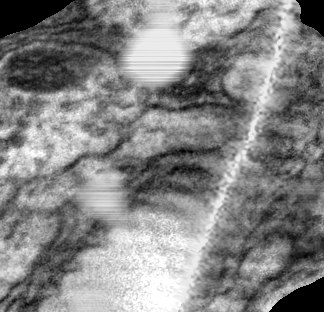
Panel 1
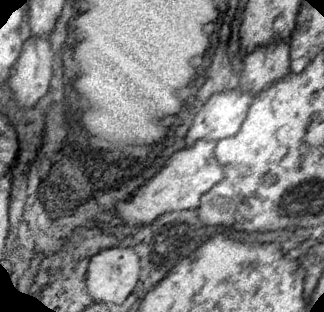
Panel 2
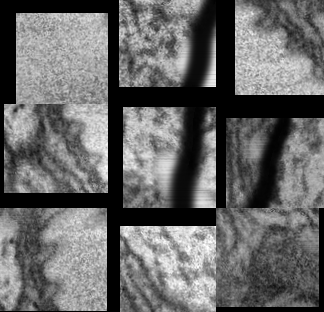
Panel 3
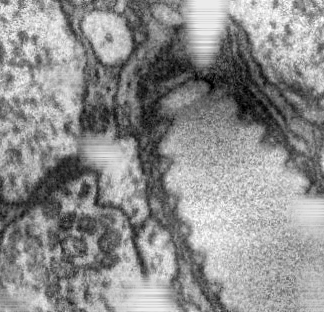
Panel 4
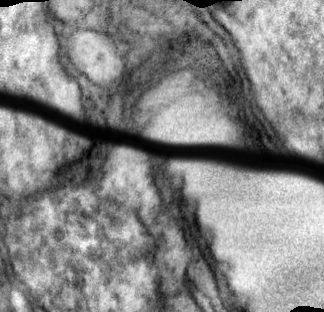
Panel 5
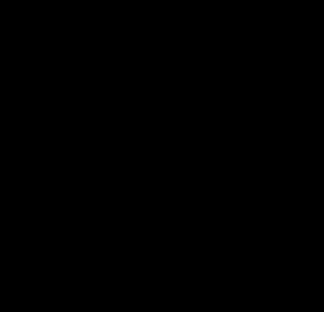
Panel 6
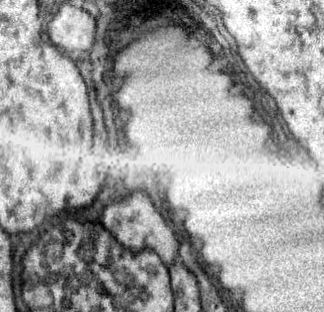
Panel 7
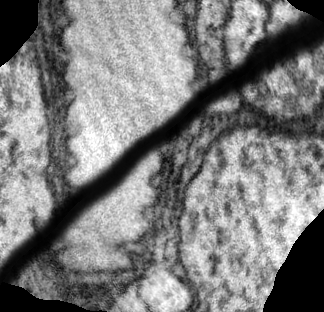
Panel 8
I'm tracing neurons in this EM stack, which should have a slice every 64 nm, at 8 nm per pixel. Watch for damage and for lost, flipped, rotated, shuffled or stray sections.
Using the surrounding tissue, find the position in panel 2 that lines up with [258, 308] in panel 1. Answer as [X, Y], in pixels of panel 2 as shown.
[16, 41]

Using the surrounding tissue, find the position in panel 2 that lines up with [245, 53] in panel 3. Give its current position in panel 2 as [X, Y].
[114, 90]

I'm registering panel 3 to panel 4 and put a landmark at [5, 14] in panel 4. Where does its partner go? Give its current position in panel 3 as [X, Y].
[147, 3]

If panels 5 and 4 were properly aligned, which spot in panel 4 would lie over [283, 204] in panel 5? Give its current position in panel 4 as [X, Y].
[276, 228]

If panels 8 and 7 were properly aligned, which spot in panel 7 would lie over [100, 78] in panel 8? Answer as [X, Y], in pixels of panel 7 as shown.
[284, 204]

